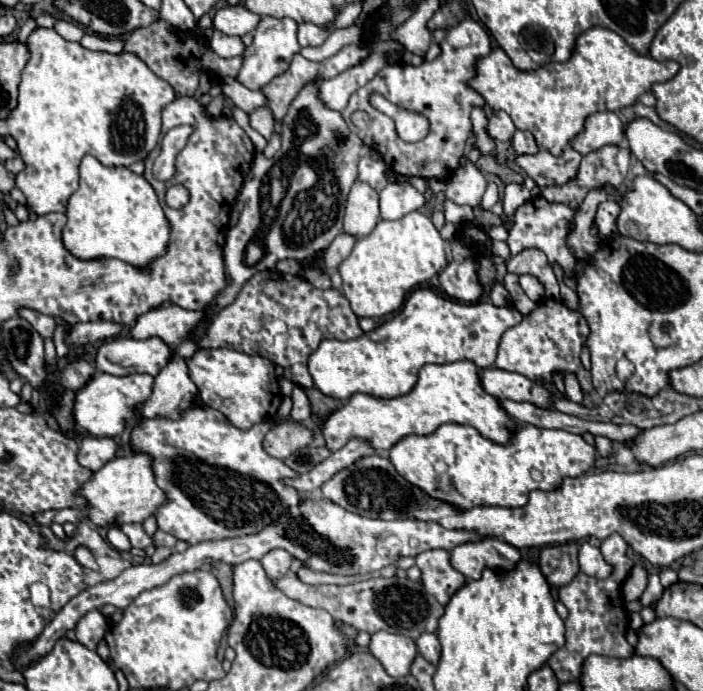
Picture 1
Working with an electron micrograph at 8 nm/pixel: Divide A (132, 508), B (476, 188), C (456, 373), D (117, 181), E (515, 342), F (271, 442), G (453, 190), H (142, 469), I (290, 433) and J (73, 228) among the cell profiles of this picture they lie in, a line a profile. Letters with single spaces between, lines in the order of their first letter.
A H
B G
C
D J
E
F I

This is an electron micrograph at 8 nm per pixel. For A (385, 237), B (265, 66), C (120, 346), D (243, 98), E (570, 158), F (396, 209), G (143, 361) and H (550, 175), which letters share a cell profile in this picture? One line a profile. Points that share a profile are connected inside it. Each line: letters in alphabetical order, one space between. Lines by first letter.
A
B
C G
D
E H
F

